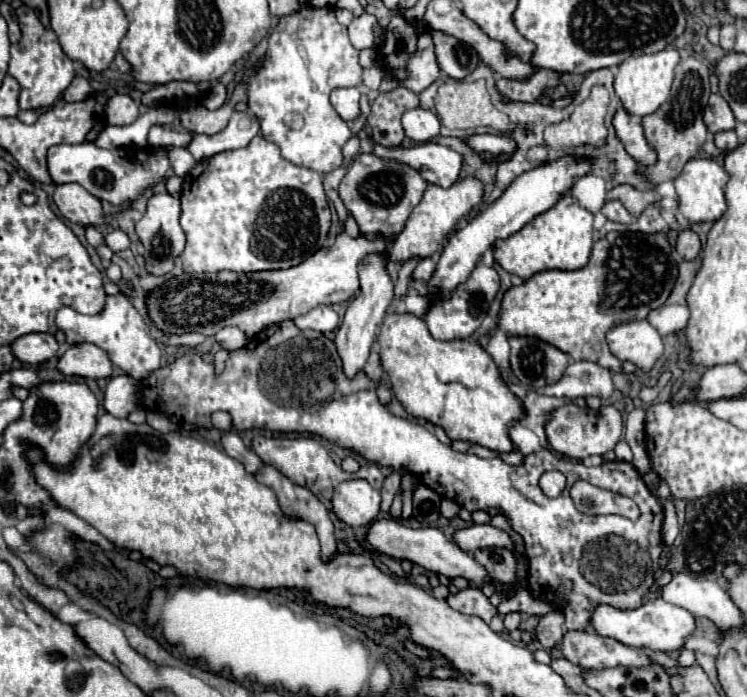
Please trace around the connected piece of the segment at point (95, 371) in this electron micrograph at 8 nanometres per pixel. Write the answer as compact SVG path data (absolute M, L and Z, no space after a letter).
M76 344L64 352L58 360L58 372L64 376L80 376L90 380L110 378L112 376L112 360L108 354L96 344Z

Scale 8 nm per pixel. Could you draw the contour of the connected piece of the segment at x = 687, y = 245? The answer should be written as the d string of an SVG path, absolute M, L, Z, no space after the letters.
M682 230L682 232L678 234L678 240L676 240L676 252L678 252L684 260L694 260L694 258L702 252L698 234L692 232L692 230Z

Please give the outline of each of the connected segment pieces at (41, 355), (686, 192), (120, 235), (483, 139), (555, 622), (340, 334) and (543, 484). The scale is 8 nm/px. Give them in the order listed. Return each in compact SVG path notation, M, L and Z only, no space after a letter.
M28 334L12 344L12 352L24 364L42 364L56 356L58 342L52 334Z
M694 158L690 160L680 176L674 180L678 198L680 198L680 210L676 214L676 220L680 226L686 224L696 224L696 222L706 222L712 220L716 222L724 212L726 212L726 200L724 200L724 190L728 184L728 172L714 160L710 158Z
M114 230L114 232L106 234L104 238L106 238L106 244L108 244L108 248L112 252L122 252L122 250L128 250L130 248L130 238L122 230Z
M484 134L484 136L466 136L464 144L470 146L472 150L476 150L476 152L488 150L488 152L492 152L496 156L510 156L516 150L516 144L514 144L512 138L490 136L490 134Z
M550 612L550 614L542 616L538 626L536 626L536 638L546 650L550 650L558 642L562 642L562 638L564 638L564 616L562 616L562 612Z
M368 256L364 260L364 266L360 268L360 294L350 302L342 324L336 328L336 350L342 360L344 374L348 378L354 378L360 370L364 370L366 360L374 348L376 342L376 330L384 320L384 314L392 302L394 296L394 284L386 272L386 260L384 256Z
M554 470L554 472L544 472L544 476L540 478L540 488L542 488L542 492L544 492L548 498L560 496L562 490L564 490L564 486L566 486L566 476L564 476L562 472L558 472L558 470Z

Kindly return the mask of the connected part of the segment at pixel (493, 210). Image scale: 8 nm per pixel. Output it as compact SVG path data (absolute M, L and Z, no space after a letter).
M566 154L554 162L544 162L544 164L536 166L534 170L528 170L522 176L518 176L496 202L492 202L484 212L480 212L476 218L472 218L466 226L462 226L448 240L444 252L438 258L436 274L428 282L430 294L432 294L432 288L456 288L456 284L460 284L460 280L468 280L468 272L472 272L472 268L476 266L480 256L494 244L496 238L512 236L524 224L528 224L536 216L550 210L564 194L570 192L574 182L580 180L582 176L586 176L590 170L592 170L592 160L588 156Z

